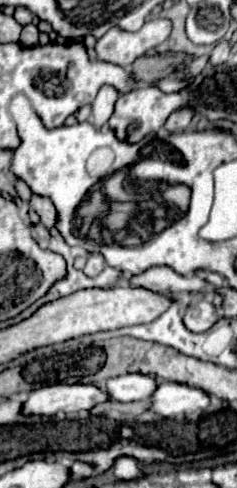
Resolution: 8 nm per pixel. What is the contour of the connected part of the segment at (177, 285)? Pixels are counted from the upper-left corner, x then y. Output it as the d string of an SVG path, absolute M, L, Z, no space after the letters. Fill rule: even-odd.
M151 267L141 275L135 275L129 279L131 285L135 287L143 287L149 289L153 293L161 293L161 295L177 295L181 291L195 291L197 281L203 281L199 275L193 277L183 277L179 273L175 273L171 267Z

